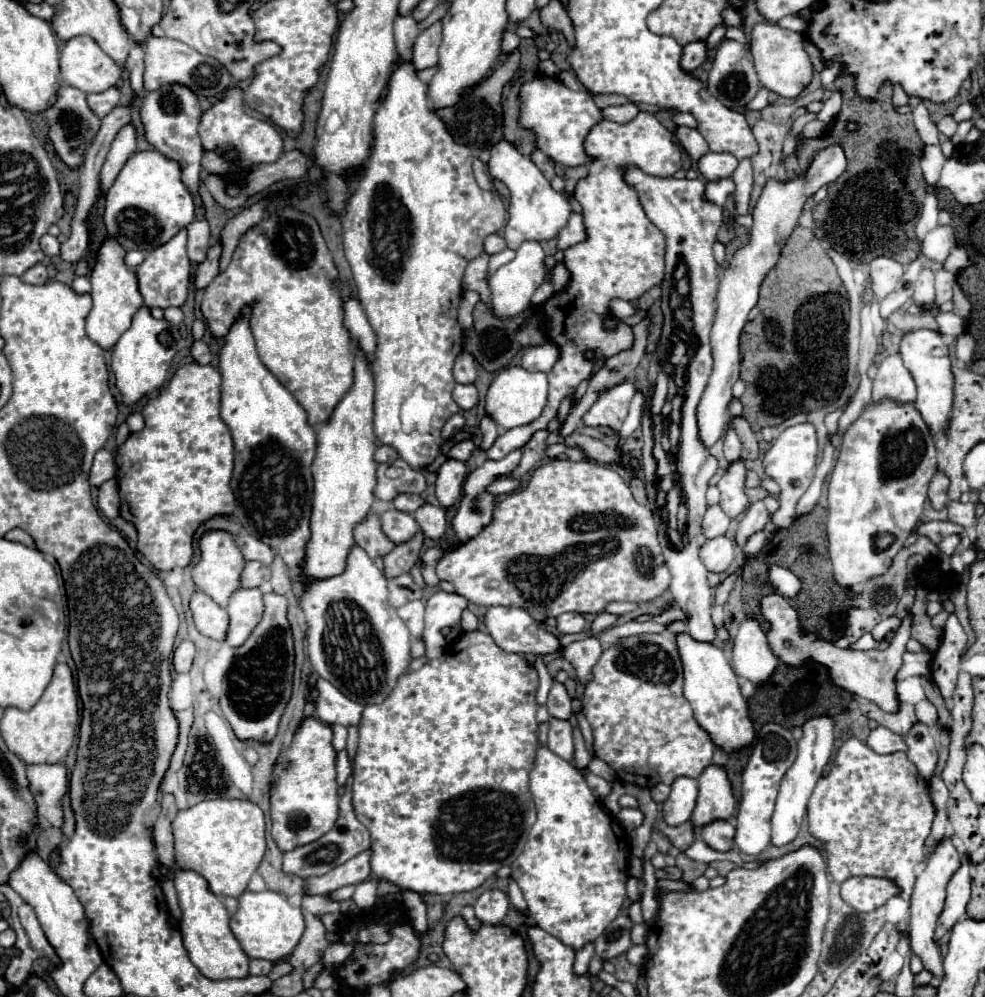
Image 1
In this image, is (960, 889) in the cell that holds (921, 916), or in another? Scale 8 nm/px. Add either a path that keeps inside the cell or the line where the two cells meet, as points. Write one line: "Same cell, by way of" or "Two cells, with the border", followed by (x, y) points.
Two cells, with the border (942, 913), (942, 909), (945, 905), (948, 883), (950, 882), (952, 875), (954, 875), (954, 873), (960, 868), (962, 856)

